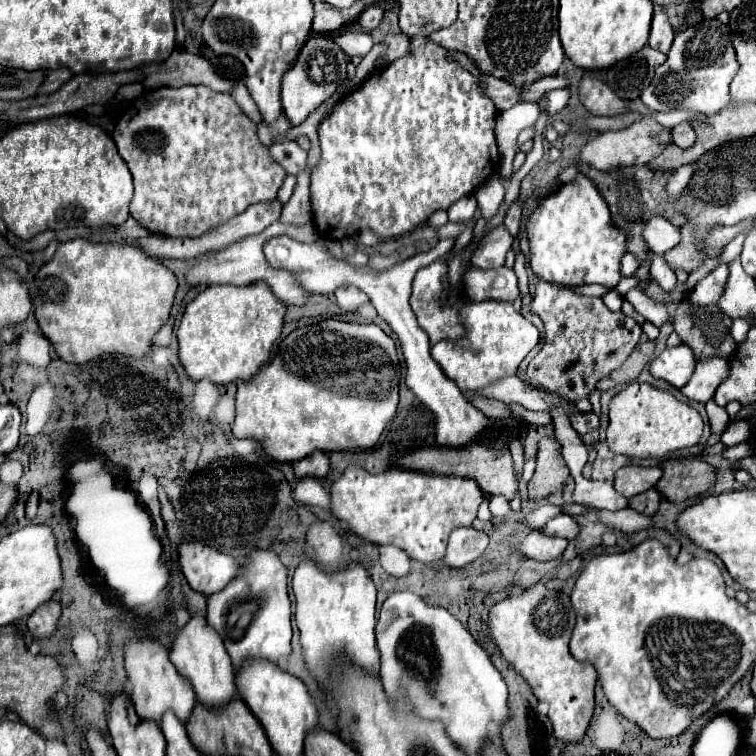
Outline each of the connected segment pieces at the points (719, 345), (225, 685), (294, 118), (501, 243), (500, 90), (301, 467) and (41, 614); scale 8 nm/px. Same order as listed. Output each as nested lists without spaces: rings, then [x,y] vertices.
[[[687,300],[679,304],[679,316],[675,316],[673,326],[679,338],[691,346],[695,358],[731,356],[737,348],[729,334],[731,318],[721,312],[719,306],[697,306]]]
[[[195,614],[189,618],[189,622],[183,628],[177,628],[173,634],[171,644],[171,662],[179,670],[181,676],[185,676],[197,694],[197,700],[209,708],[225,706],[231,698],[235,698],[235,670],[231,668],[231,658],[227,656],[227,650],[223,648],[223,640],[219,640],[219,634],[207,624],[203,614]]]
[[[311,36],[307,44],[301,48],[295,64],[285,72],[281,86],[281,102],[283,112],[291,120],[291,124],[303,124],[307,116],[323,104],[339,86],[341,80],[347,78],[347,62],[349,58],[341,52],[341,48],[329,36]]]
[[[499,224],[497,228],[485,234],[485,238],[481,240],[479,248],[471,258],[471,264],[479,268],[501,268],[505,262],[505,254],[511,250],[513,240],[515,238],[507,232],[507,228]]]
[[[481,76],[481,82],[483,82],[485,92],[495,102],[497,108],[511,108],[515,104],[525,102],[523,100],[523,88],[517,88],[507,80],[501,80],[495,76]]]
[[[315,450],[311,456],[295,462],[293,468],[295,468],[295,476],[297,478],[303,478],[303,476],[323,478],[329,472],[329,454]]]
[[[53,598],[47,604],[43,604],[43,608],[37,608],[29,618],[27,618],[27,628],[31,632],[33,638],[45,638],[51,636],[57,620],[61,616],[61,606],[59,602]]]

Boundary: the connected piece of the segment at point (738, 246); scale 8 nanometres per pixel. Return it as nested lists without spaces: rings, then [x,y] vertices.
[[[739,234],[725,248],[719,259],[719,264],[730,264],[740,256],[747,234]]]

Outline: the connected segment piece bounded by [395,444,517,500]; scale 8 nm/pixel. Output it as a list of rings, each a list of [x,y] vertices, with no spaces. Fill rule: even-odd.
[[[469,444],[465,448],[441,448],[441,446],[433,446],[433,448],[421,448],[417,452],[399,456],[395,460],[397,466],[401,468],[411,468],[411,470],[421,470],[421,472],[431,472],[431,474],[457,474],[457,476],[465,476],[465,478],[473,478],[477,480],[479,488],[489,494],[489,496],[505,496],[507,500],[511,500],[517,494],[517,484],[515,484],[515,474],[513,474],[513,460],[509,450],[493,450],[489,446],[483,444]]]

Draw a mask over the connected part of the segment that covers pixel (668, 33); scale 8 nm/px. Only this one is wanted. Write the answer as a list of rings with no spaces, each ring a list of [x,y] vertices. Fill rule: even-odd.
[[[657,8],[653,14],[653,24],[651,24],[651,34],[649,34],[647,44],[659,52],[669,52],[673,44],[673,36],[675,32],[667,20],[667,14],[661,8]]]

